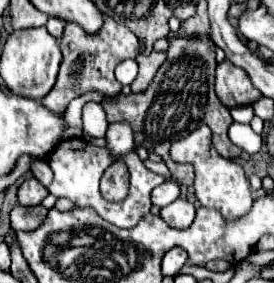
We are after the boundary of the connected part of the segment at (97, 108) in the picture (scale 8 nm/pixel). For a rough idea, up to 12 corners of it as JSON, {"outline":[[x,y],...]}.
{"outline":[[102,104],[82,108],[82,132],[104,138],[108,120]]}

